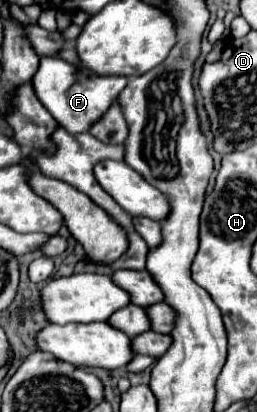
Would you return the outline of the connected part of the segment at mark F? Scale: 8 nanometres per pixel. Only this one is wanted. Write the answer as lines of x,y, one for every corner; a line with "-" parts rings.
42,56
38,72
34,74
34,90
44,108
54,116
54,120
64,126
70,134
86,132
108,108
110,102
128,84
126,76
100,76
100,74
78,74
74,76
74,64
58,56

